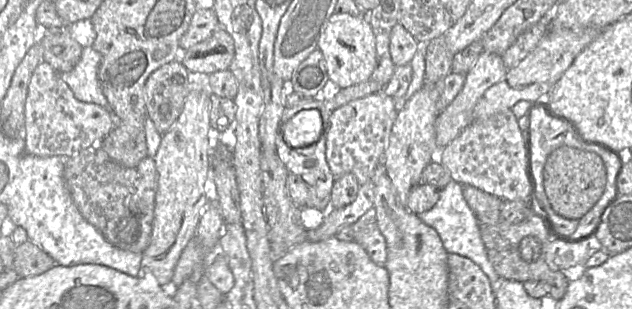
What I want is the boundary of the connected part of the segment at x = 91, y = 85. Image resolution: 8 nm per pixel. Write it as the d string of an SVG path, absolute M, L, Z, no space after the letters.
M91 46L84 47L81 58L69 72L61 77L79 101L94 103L110 110L109 103L98 79L101 55Z

